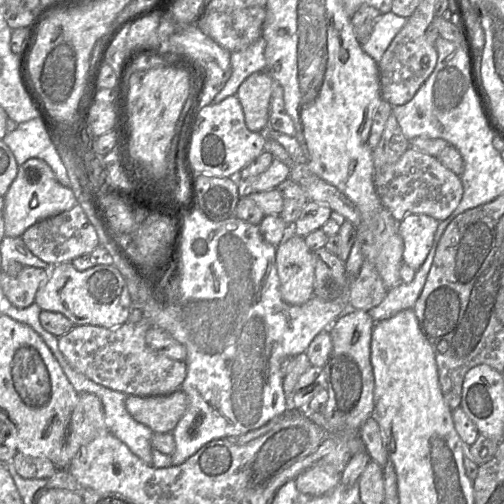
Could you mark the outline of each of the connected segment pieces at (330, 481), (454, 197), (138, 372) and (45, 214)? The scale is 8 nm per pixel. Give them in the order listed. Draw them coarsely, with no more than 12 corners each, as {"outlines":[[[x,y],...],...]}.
{"outlines":[[[331,465],[301,473],[294,481],[299,492],[321,496],[340,483]],[[411,147],[375,168],[374,185],[399,222],[443,221],[463,196],[458,175]],[[150,322],[75,325],[58,348],[126,395],[180,389],[185,361],[147,346]],[[42,159],[4,195],[4,235],[21,237],[77,203]]]}

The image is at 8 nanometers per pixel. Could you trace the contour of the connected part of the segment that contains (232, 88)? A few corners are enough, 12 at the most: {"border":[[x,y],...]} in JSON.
{"border":[[261,36],[231,52],[231,76],[211,104],[236,95],[251,74],[266,70]]}

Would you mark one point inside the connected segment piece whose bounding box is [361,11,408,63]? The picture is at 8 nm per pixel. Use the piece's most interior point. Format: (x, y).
(388, 25)

